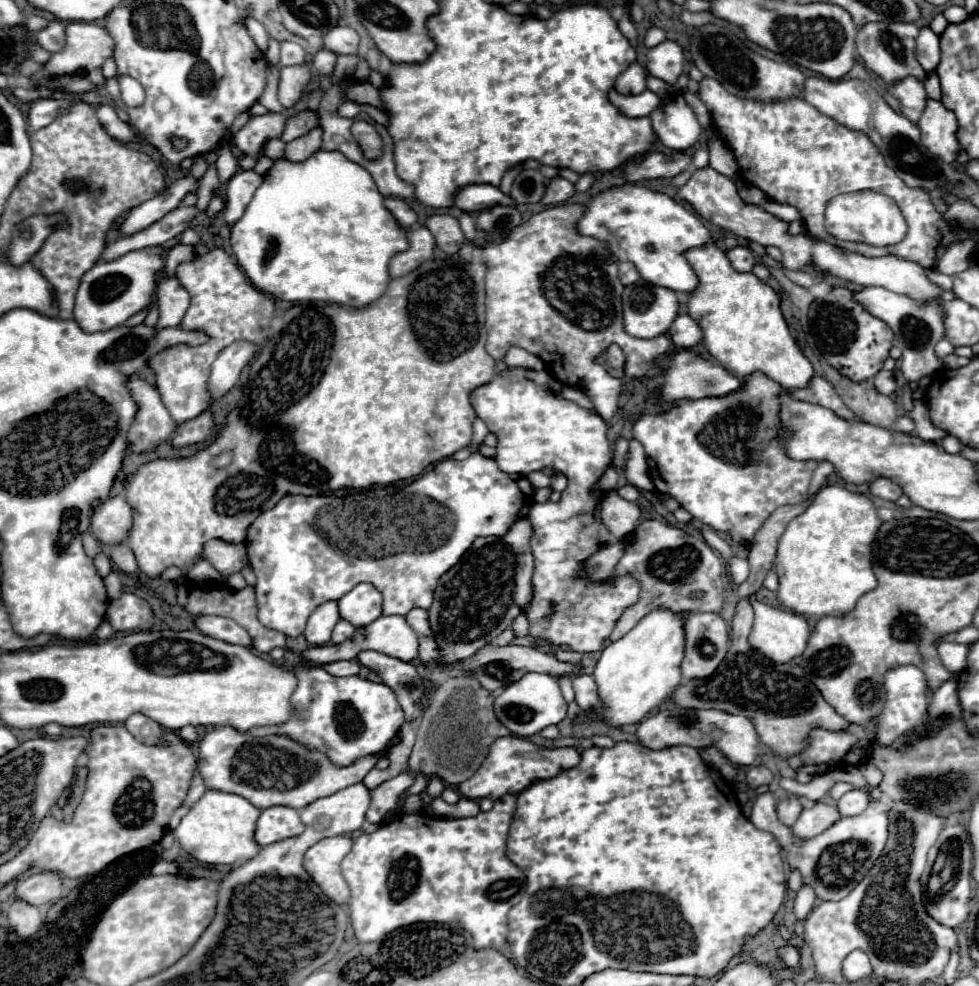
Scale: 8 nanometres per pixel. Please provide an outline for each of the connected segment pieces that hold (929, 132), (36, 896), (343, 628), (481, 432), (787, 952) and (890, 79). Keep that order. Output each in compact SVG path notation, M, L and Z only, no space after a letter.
M927 98L927 106L917 122L923 146L945 162L953 162L961 150L957 142L957 118L939 100Z
M35 872L19 882L15 896L23 898L29 904L43 906L55 902L65 894L63 880L57 872Z
M339 620L337 626L335 626L335 630L333 630L333 638L331 638L331 642L333 642L333 644L345 642L347 638L351 638L353 632L355 632L355 626L351 626L351 624L345 622L345 620Z
M477 418L477 420L473 422L473 442L471 442L471 446L469 446L469 448L471 448L473 452L475 452L477 448L479 448L479 444L483 442L483 438L487 436L487 432L489 432L489 430L487 430L487 426L485 426L485 422Z
M785 946L785 948L781 948L779 954L781 954L785 966L789 966L789 968L797 968L797 964L799 964L799 952L797 952L793 946Z
M867 22L867 26L861 26L857 32L857 50L865 66L875 74L879 74L887 84L893 84L895 80L901 80L911 74L917 76L919 80L925 80L927 72L919 66L915 58L917 34L919 34L919 28L907 22Z

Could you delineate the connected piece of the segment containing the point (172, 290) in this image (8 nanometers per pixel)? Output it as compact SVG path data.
M161 276L157 284L157 304L159 304L159 322L155 324L155 330L177 326L189 308L189 294L185 288L177 282L177 278Z

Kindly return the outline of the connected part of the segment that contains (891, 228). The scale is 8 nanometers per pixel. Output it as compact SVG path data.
M873 190L839 194L831 198L825 210L825 228L831 236L839 240L865 242L871 246L893 246L893 244L899 244L907 234L905 218L899 206L895 204L895 200Z

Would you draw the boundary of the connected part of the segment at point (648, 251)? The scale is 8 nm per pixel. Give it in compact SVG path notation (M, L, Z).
M639 184L613 186L595 194L585 206L577 230L583 236L605 242L607 250L611 250L619 262L633 262L645 282L685 294L695 290L697 276L683 254L687 248L703 246L711 238L703 222L681 202Z

